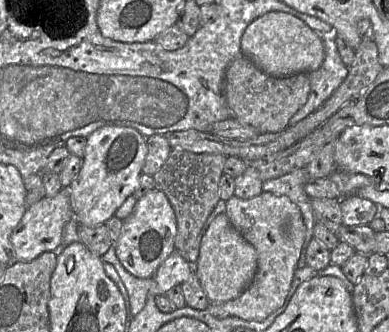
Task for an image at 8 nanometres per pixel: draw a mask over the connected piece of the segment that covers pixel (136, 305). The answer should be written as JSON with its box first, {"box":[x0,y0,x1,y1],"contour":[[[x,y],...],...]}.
{"box":[101,244,156,316],"contour":[[[115,244],[101,257],[103,263],[111,264],[129,295],[130,308],[133,316],[137,315],[145,306],[148,293],[156,296],[156,285],[153,277],[150,278],[137,278],[131,275],[120,263],[115,253]]]}

